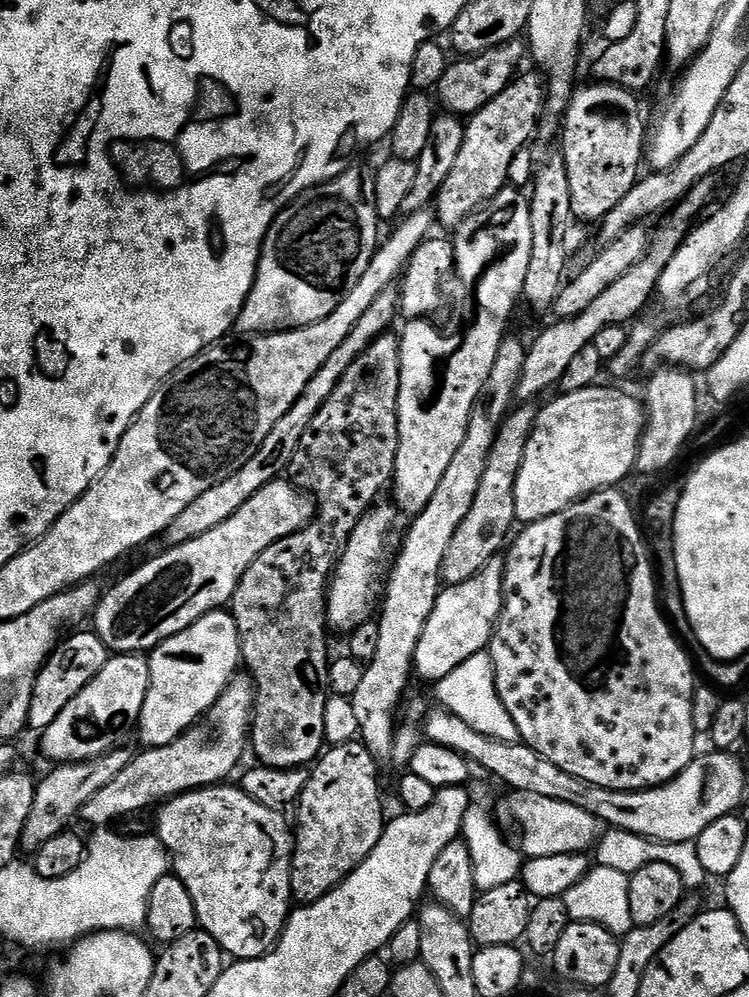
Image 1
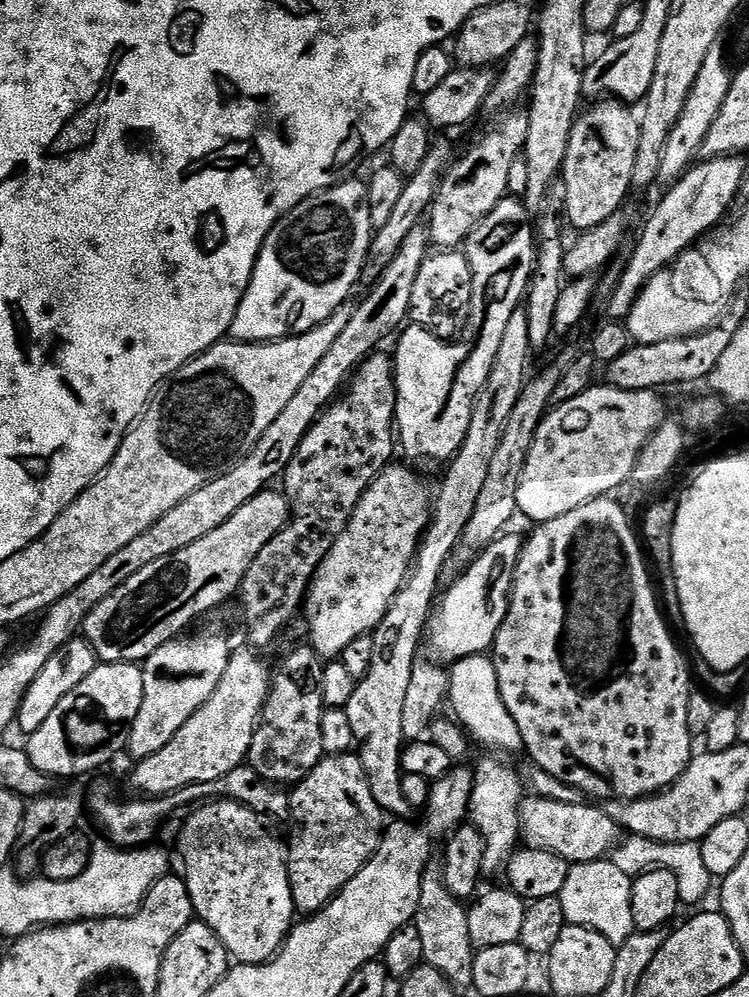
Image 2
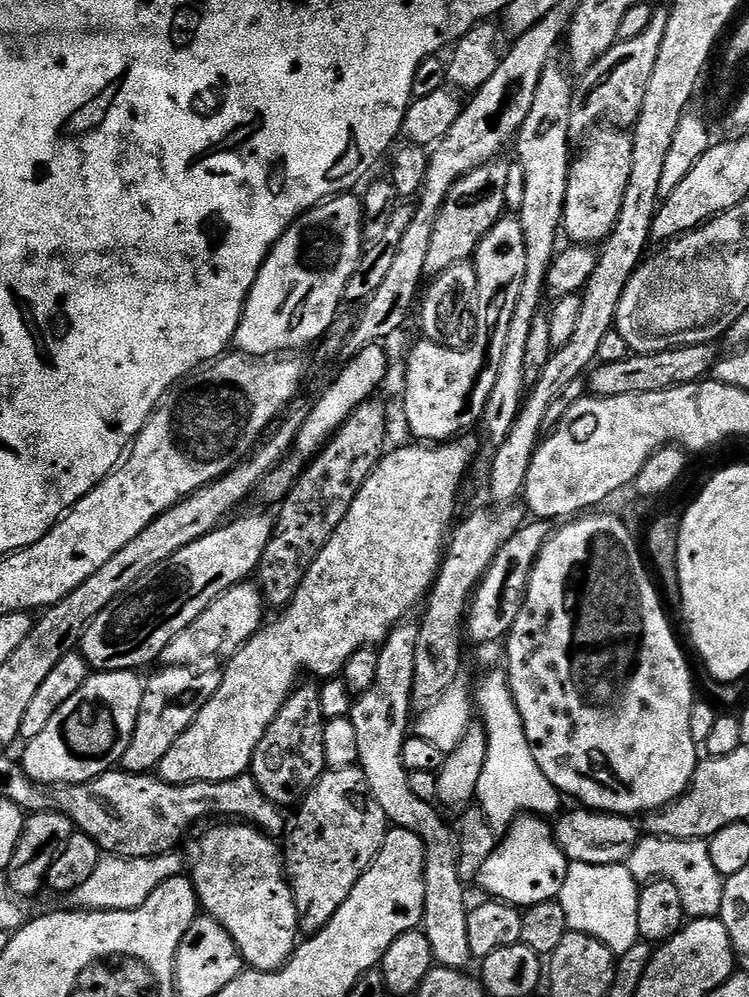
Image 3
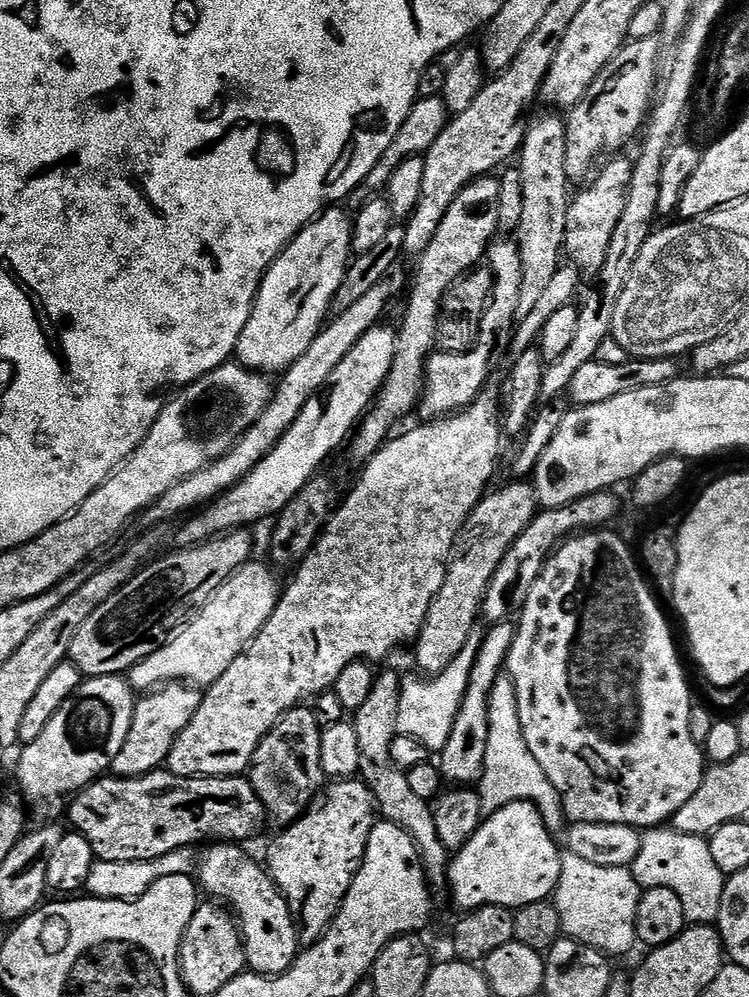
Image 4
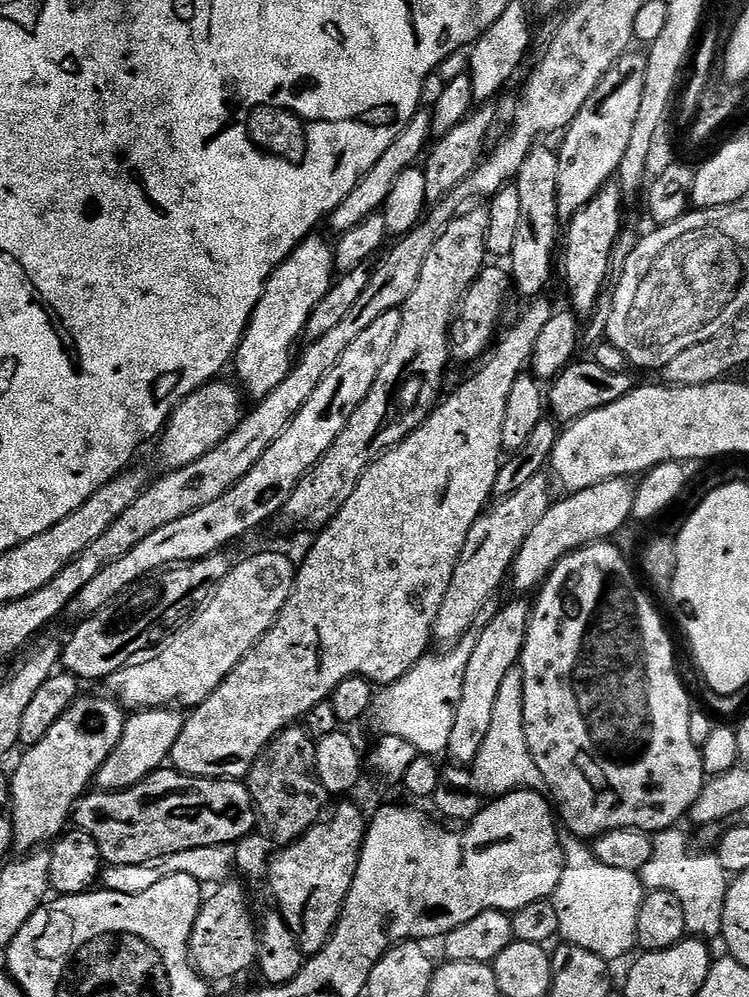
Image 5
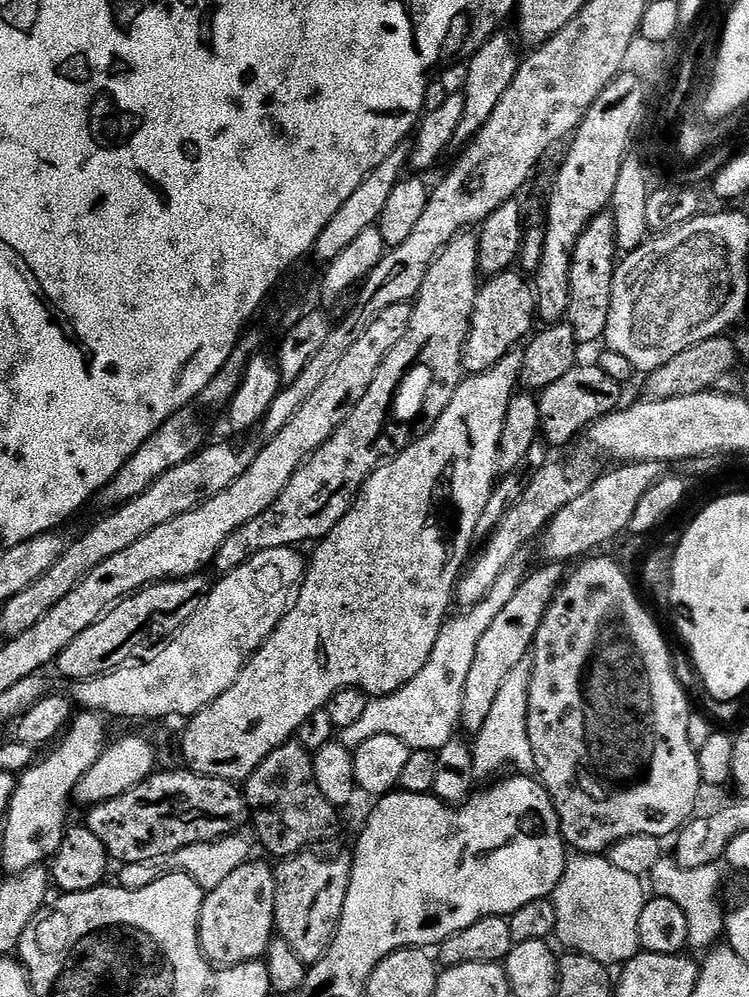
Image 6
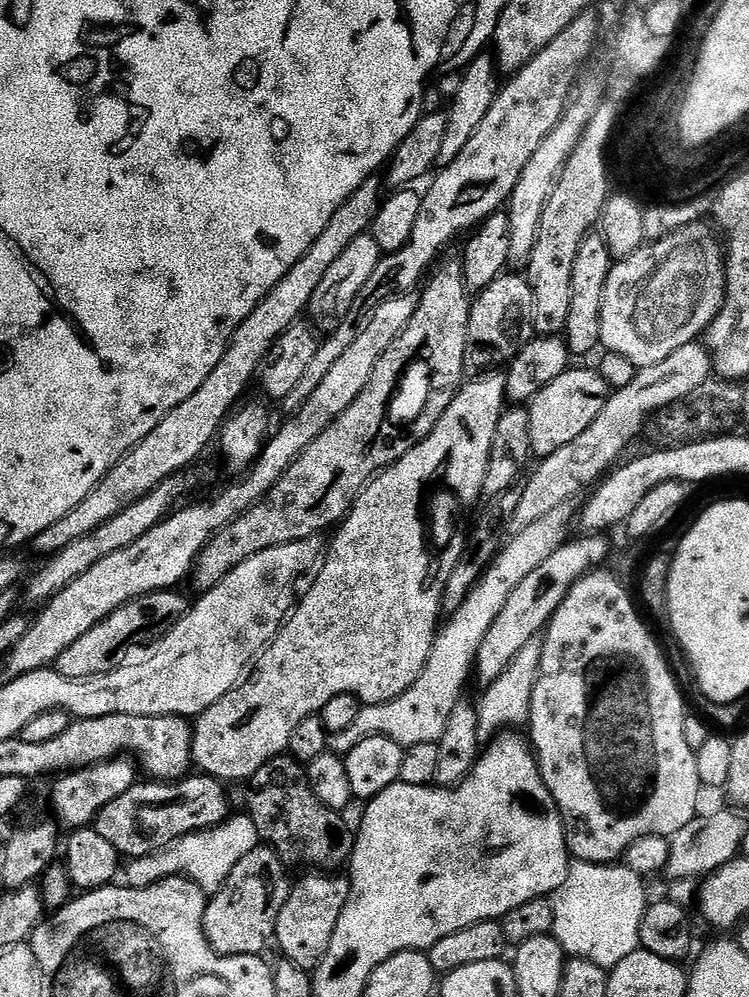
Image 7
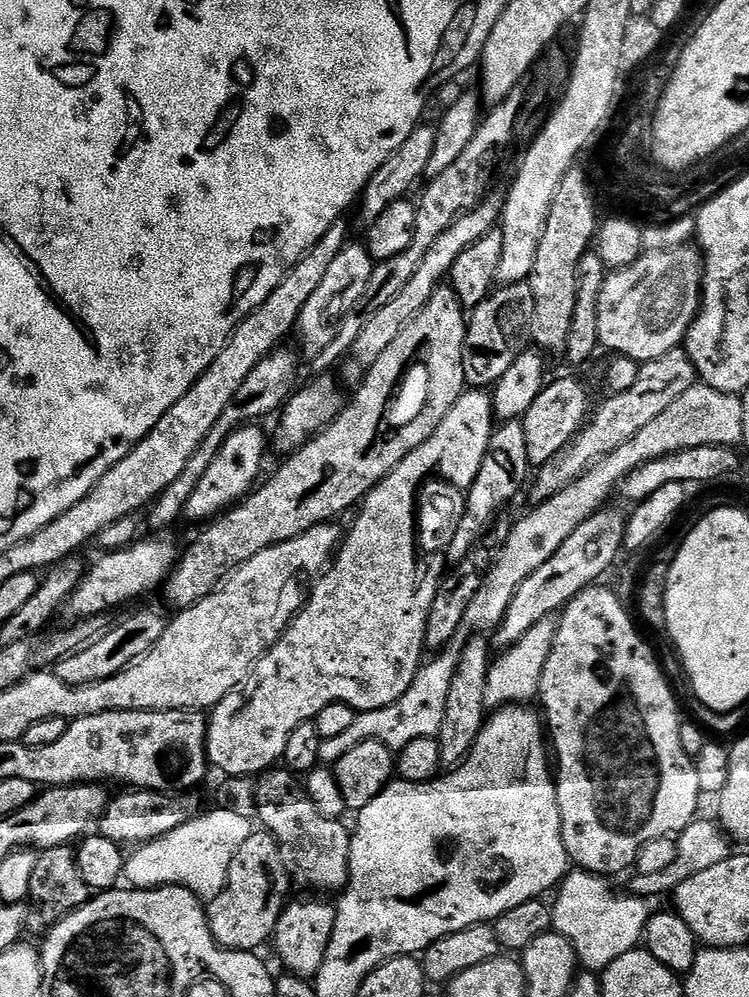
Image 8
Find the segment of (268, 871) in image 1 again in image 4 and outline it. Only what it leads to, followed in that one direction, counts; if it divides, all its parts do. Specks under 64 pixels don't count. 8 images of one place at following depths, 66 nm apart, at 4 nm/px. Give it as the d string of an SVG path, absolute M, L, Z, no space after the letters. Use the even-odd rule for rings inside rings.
M216 842L211 845L208 852L208 861L201 863L198 868L198 884L201 889L209 892L209 897L223 902L236 917L236 923L240 925L240 934L244 938L244 949L248 959L248 968L257 976L280 976L288 972L290 966L296 960L302 945L296 939L294 922L288 909L286 898L278 890L278 886L272 880L267 867L260 864L248 852L243 852L241 845L236 842Z

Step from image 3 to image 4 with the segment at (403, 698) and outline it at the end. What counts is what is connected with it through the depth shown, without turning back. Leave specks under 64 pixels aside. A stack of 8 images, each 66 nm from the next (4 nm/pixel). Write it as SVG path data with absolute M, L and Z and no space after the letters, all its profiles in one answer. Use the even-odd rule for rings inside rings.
M380 672L374 682L374 690L370 690L370 698L354 713L351 721L358 734L358 776L374 794L379 815L391 824L397 824L402 830L410 834L416 844L420 861L424 864L424 875L428 877L429 885L433 889L448 888L448 865L450 863L450 849L442 842L438 834L438 826L434 826L432 804L418 798L414 789L410 787L408 774L392 761L392 743L397 736L398 702L400 701L401 673Z

